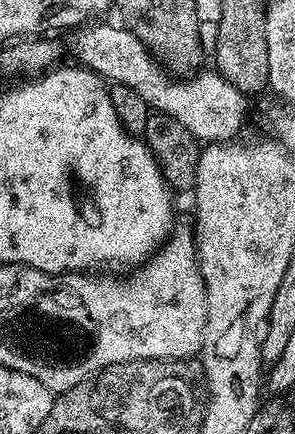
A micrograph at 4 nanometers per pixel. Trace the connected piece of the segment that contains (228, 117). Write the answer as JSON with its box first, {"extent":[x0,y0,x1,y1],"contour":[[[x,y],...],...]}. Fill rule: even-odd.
{"extent":[73,22,246,143],"contour":[[[97,22],[85,26],[76,33],[73,40],[73,56],[78,65],[90,68],[102,80],[112,84],[122,84],[139,94],[154,113],[170,115],[182,126],[187,126],[198,141],[224,143],[232,141],[241,128],[245,116],[246,97],[231,82],[227,82],[216,70],[201,72],[190,80],[172,80],[139,38],[135,38],[128,28]]]}

